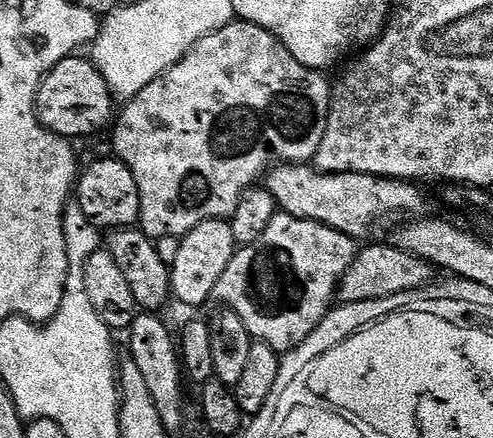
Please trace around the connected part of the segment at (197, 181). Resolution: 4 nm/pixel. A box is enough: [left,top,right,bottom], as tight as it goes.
[112,21,331,239]

